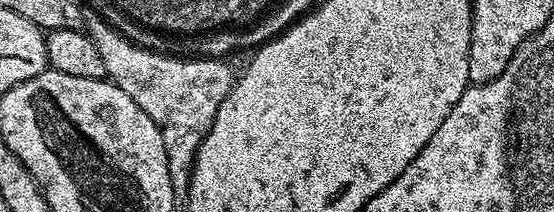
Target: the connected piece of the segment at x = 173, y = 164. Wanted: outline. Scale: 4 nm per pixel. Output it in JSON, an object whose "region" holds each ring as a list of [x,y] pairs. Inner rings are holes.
{"region":[[[100,18],[87,19],[86,33],[106,63],[108,78],[158,124],[166,144],[172,187],[177,195],[187,195],[198,148],[210,132],[220,105],[232,91],[231,68],[216,58],[167,58],[164,54],[155,54],[144,46],[135,46]]]}

